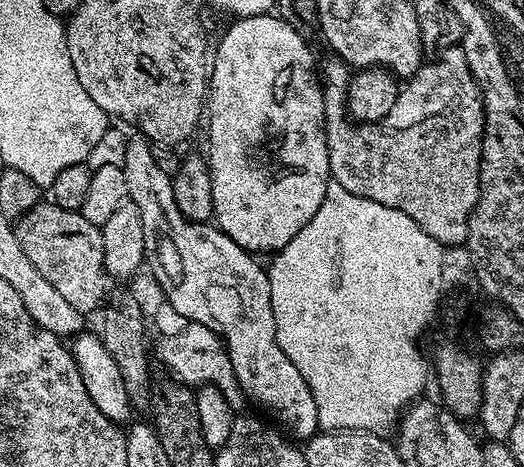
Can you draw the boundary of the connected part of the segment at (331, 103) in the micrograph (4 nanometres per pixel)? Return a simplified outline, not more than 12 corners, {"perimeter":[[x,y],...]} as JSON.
{"perimeter":[[460,45],[357,123],[322,61],[331,180],[463,246],[484,98]]}

